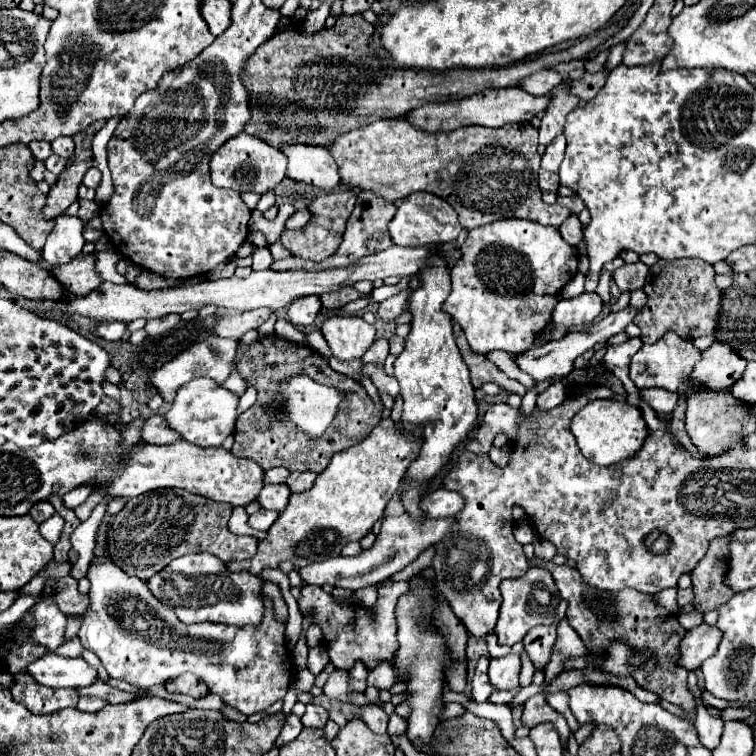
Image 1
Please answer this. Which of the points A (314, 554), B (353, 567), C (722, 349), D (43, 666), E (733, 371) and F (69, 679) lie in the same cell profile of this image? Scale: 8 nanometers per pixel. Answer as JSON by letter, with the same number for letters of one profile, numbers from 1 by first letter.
{"A":1,"B":2,"C":3,"D":4,"E":3,"F":4}

